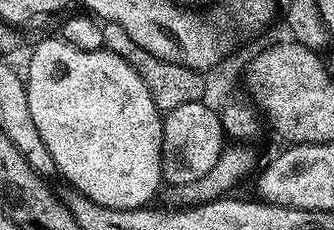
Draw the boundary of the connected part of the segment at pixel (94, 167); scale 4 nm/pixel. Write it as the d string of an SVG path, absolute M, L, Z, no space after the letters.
M54 37L54 39L45 39L33 51L33 56L29 59L29 75L24 76L25 92L27 93L27 105L31 105L31 121L35 121L35 129L39 129L39 137L43 137L43 145L47 145L47 149L51 153L51 157L55 161L60 178L65 178L64 182L70 187L74 187L79 193L83 193L87 197L91 197L91 201L95 201L99 205L107 205L112 211L126 211L127 209L135 209L136 207L143 207L154 202L153 199L157 195L157 190L163 187L163 180L161 177L161 146L163 145L163 112L155 105L155 101L151 97L151 93L147 89L147 85L143 81L143 77L139 77L139 73L133 68L130 63L125 61L123 57L119 57L113 51L88 51L87 49L75 49L75 45L68 43L66 39Z

